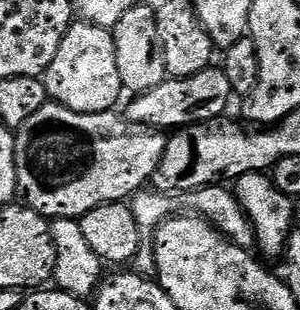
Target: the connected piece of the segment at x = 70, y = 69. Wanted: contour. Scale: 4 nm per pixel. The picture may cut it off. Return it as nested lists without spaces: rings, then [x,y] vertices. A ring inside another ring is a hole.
[[[71,22],[68,33],[64,33],[64,41],[60,41],[60,49],[56,49],[56,57],[52,65],[48,65],[44,82],[47,96],[53,102],[60,103],[76,113],[113,112],[118,98],[124,95],[120,68],[116,65],[116,45],[113,34],[105,27],[97,27],[95,23]]]

